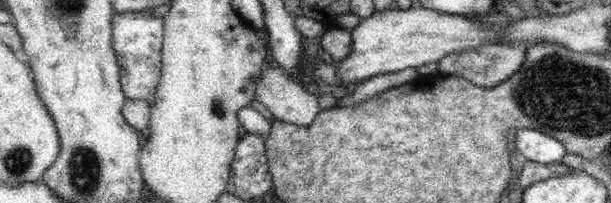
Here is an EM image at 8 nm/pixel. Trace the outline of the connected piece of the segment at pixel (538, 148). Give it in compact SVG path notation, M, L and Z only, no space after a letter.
M522 128L517 131L516 149L530 162L542 165L562 164L566 155L562 142L547 136L540 130Z

